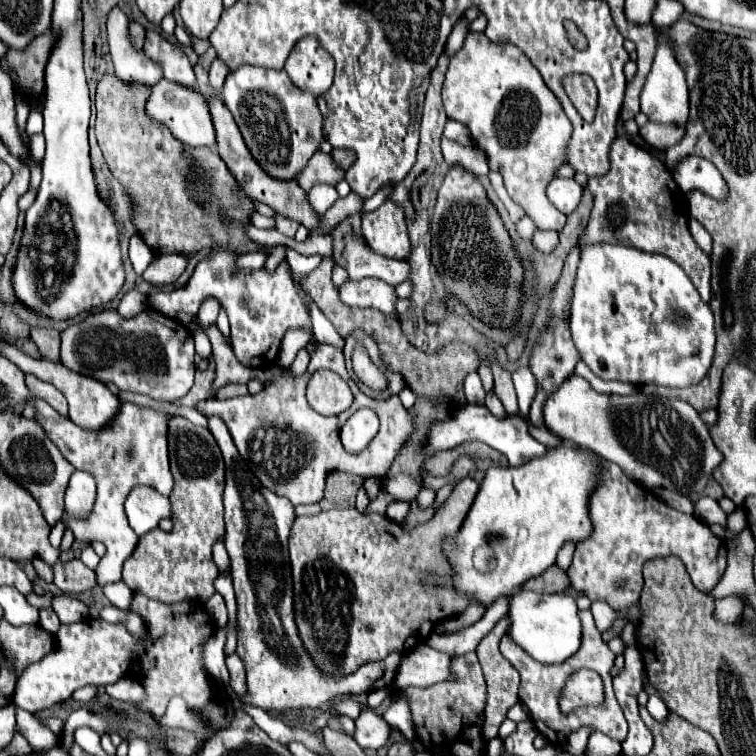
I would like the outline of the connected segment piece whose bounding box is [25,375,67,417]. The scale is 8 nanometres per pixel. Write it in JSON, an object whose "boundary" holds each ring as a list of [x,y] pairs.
{"boundary":[[[27,375],[25,381],[27,381],[27,387],[29,387],[31,393],[41,397],[45,403],[49,403],[55,411],[59,411],[61,417],[67,417],[67,401],[53,385],[49,385],[49,383],[33,377],[33,375]]]}

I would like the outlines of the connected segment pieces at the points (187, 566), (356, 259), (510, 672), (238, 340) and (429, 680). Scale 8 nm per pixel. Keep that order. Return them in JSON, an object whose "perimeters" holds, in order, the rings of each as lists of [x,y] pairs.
{"perimeters":[[[[171,417],[167,431],[171,473],[175,477],[175,489],[171,497],[173,531],[165,533],[161,529],[153,529],[143,535],[133,555],[123,565],[123,581],[133,591],[145,593],[147,597],[167,605],[185,599],[207,601],[215,593],[213,581],[219,575],[211,547],[225,535],[221,501],[225,465],[221,461],[221,451],[217,449],[217,443],[207,427],[193,425],[183,417]]],[[[347,217],[341,223],[337,223],[327,235],[331,235],[333,239],[333,261],[341,267],[347,269],[349,279],[357,281],[357,279],[365,279],[365,277],[383,277],[385,283],[403,283],[409,277],[409,265],[405,265],[405,261],[397,261],[397,259],[387,259],[379,253],[375,253],[363,239],[361,235],[361,217]]],[[[505,615],[477,647],[477,657],[479,657],[479,663],[483,667],[483,675],[485,675],[485,683],[487,683],[487,707],[485,707],[485,721],[483,721],[483,741],[491,741],[491,739],[497,737],[497,731],[499,731],[501,721],[505,719],[505,713],[519,701],[519,697],[517,697],[519,673],[499,653],[499,639],[507,633],[509,625],[511,625],[511,619],[509,619],[509,615]]],[[[213,249],[207,259],[197,263],[185,287],[169,293],[151,291],[147,295],[147,301],[151,309],[157,309],[167,317],[177,319],[179,313],[197,315],[205,299],[209,297],[217,299],[231,323],[231,347],[235,351],[235,357],[247,367],[267,367],[277,357],[285,331],[289,329],[312,331],[311,319],[307,314],[305,301],[299,297],[295,289],[287,261],[283,261],[275,273],[257,269],[257,271],[241,271],[235,275],[233,265],[235,265],[233,253],[225,253],[223,249]]],[[[419,645],[415,651],[403,657],[401,671],[395,677],[395,687],[431,687],[435,683],[453,679],[455,675],[451,671],[451,655],[429,645]]]]}

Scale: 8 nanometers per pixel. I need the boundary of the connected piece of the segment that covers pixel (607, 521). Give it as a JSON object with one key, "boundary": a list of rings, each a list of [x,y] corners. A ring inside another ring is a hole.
{"boundary":[[[605,461],[607,473],[603,485],[593,493],[589,501],[591,519],[595,531],[591,539],[578,543],[573,563],[567,569],[569,587],[587,595],[591,601],[605,601],[615,611],[627,611],[639,603],[643,589],[643,563],[663,555],[677,555],[693,581],[701,591],[711,589],[719,583],[727,567],[725,541],[715,537],[703,521],[693,515],[685,515],[665,505],[649,489],[629,481],[621,469]],[[655,497],[655,503],[653,503]]]}

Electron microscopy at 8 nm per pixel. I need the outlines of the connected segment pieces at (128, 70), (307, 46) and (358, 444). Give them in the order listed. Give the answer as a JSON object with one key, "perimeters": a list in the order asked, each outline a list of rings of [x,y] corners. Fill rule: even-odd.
{"perimeters":[[[[115,7],[107,19],[109,49],[115,63],[115,73],[121,81],[137,81],[145,85],[155,85],[163,79],[163,69],[157,61],[149,59],[143,49],[137,49],[129,39],[129,19]]],[[[317,37],[299,39],[285,61],[285,71],[293,85],[313,97],[321,97],[333,85],[333,69],[335,61],[321,47]]],[[[368,408],[359,409],[341,429],[343,447],[349,453],[359,453],[377,434],[378,428],[379,419],[374,411]]]]}

